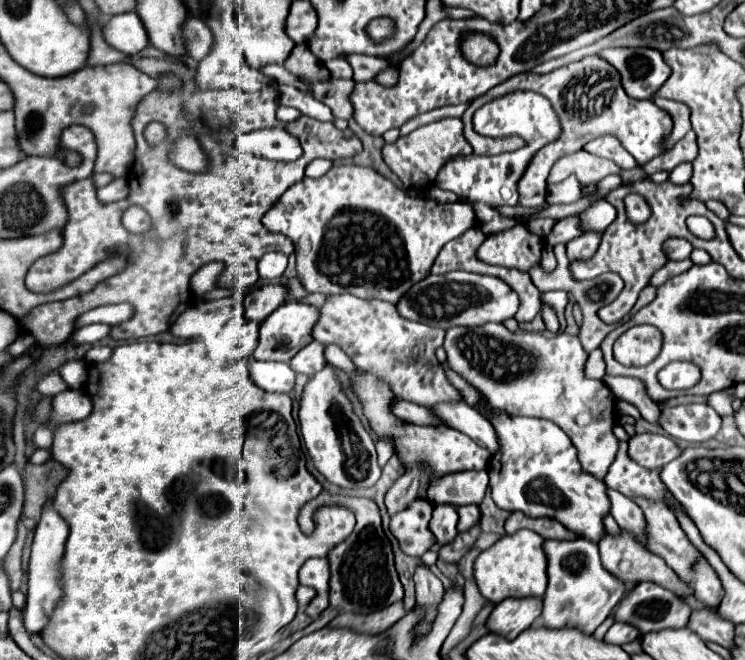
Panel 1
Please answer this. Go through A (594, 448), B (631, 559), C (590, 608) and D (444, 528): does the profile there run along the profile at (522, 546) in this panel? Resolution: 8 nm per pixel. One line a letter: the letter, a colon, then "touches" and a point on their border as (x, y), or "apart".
A: apart
B: apart
C: touches (546, 567)
D: apart

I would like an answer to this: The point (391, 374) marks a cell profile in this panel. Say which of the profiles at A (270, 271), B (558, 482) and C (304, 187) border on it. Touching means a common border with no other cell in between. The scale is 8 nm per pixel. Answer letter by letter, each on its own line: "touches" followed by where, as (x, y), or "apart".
A: apart
B: touches (450, 382)
C: touches (363, 297)

